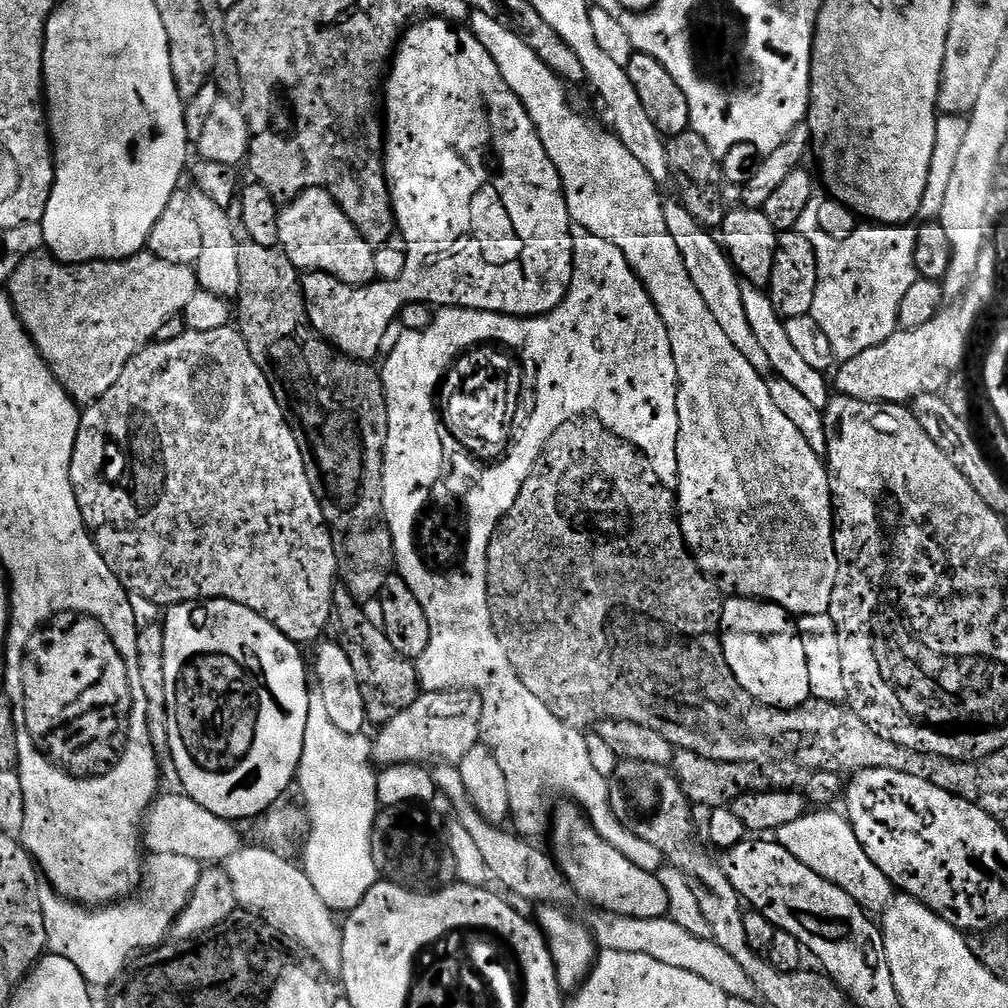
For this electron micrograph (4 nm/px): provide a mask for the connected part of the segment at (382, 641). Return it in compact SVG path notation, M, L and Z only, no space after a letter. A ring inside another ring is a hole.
M337 586L332 595L328 632L331 639L346 652L354 666L362 696L365 698L365 714L373 725L388 724L390 718L402 714L406 706L414 706L416 699L422 695L415 663L394 650L394 645L390 638L386 638L383 628L374 626L366 618L363 603L356 600L354 594L350 594L350 590L343 586Z

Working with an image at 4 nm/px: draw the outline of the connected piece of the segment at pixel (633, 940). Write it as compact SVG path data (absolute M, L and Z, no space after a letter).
M596 910L593 913L592 917L587 917L586 923L593 940L603 951L646 954L654 958L654 962L663 962L666 966L677 967L678 970L690 970L692 974L698 974L708 982L714 982L714 986L718 986L730 998L755 1001L761 999L750 974L746 974L742 966L738 966L738 961L733 955L722 950L722 946L718 946L710 938L703 935L695 936L686 925L672 920L671 915L658 918L630 918L603 910Z

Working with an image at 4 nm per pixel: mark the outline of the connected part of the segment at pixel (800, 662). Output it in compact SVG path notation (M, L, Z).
M733 596L725 599L722 618L720 619L720 641L726 654L734 678L758 702L772 708L797 708L811 697L810 669L806 667L806 650L802 647L802 638L797 621L785 608L762 600L748 600L744 596Z

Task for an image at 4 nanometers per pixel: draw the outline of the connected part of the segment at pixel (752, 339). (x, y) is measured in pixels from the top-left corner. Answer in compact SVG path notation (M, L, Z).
M679 199L664 200L664 213L666 214L666 230L670 230L674 242L678 245L678 254L682 254L682 262L686 262L686 271L694 282L694 287L702 293L706 307L714 314L714 319L722 326L722 330L734 342L734 347L758 370L761 374L771 369L770 357L766 355L764 347L754 335L754 329L746 318L746 309L742 306L742 283L737 271L732 267L728 253L724 251L719 239L709 229L704 228L686 210Z

